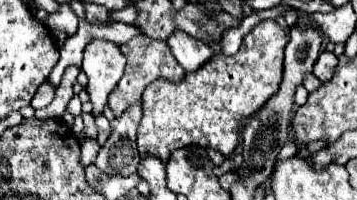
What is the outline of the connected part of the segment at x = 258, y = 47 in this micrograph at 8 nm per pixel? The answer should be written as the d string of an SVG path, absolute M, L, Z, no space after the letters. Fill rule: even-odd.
M261 21L243 37L241 49L235 55L213 55L209 63L199 67L199 71L185 73L185 79L179 83L167 79L155 79L143 93L143 117L137 131L137 145L143 157L143 151L151 151L151 155L159 157L165 164L171 155L171 149L179 149L185 145L201 145L215 147L225 157L233 153L239 143L239 127L243 127L243 119L253 115L263 107L263 103L275 95L279 89L279 79L283 77L283 49L287 45L289 33L277 21Z

